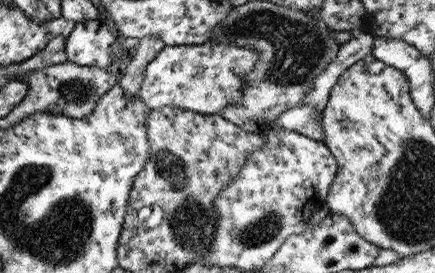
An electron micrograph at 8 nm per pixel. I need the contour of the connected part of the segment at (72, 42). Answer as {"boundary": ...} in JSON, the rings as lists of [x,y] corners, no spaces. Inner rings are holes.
{"boundary":[[[101,19],[77,22],[73,30],[66,36],[65,51],[68,62],[77,64],[79,67],[97,67],[97,69],[106,69],[119,58],[121,52],[126,53],[121,39]]]}

